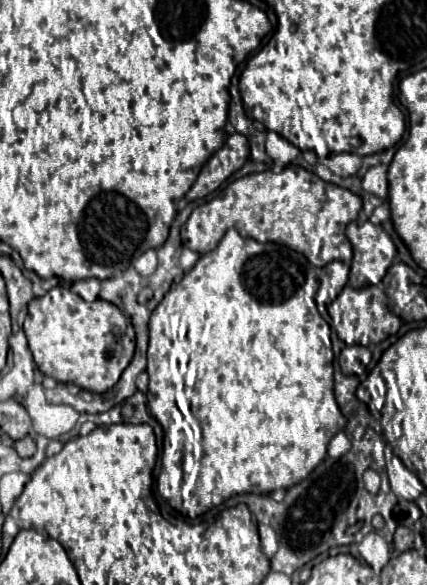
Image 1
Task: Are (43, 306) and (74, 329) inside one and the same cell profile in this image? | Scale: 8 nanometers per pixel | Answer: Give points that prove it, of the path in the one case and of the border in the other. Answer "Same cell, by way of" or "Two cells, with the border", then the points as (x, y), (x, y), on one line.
Same cell, by way of (61, 315)

